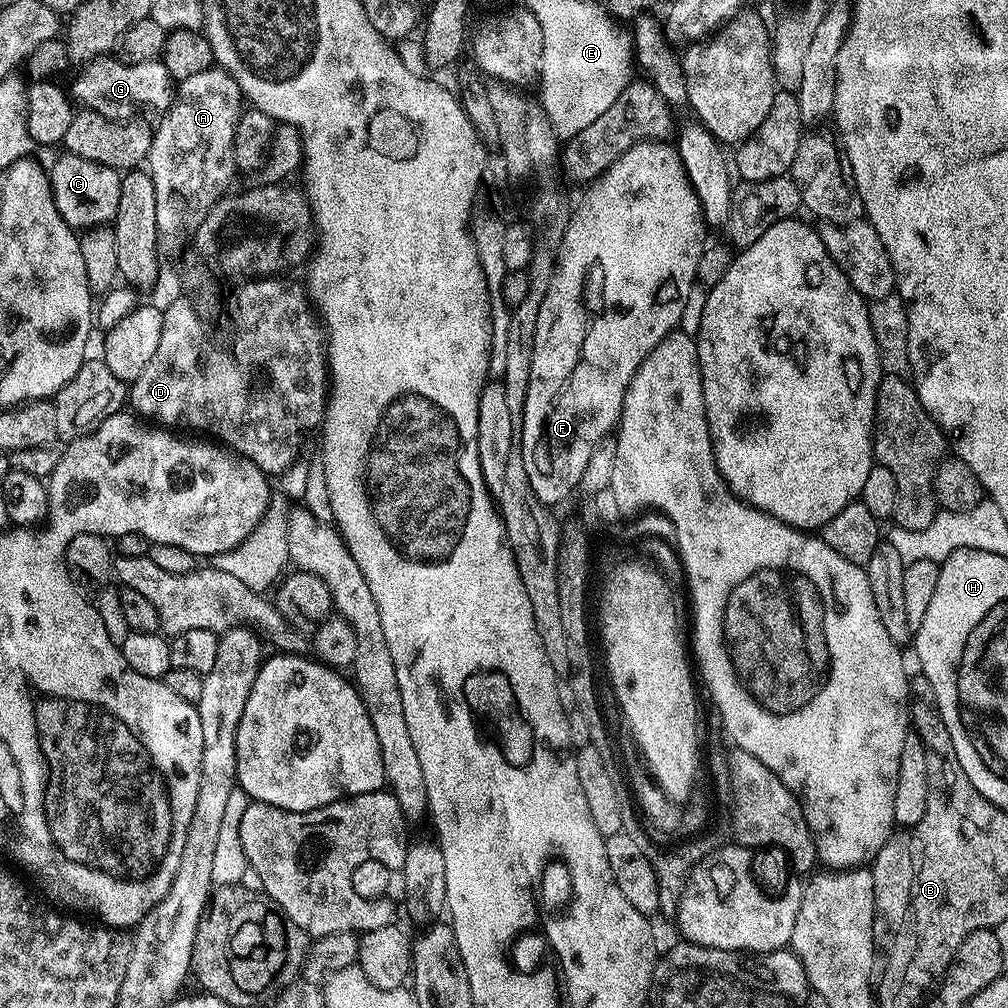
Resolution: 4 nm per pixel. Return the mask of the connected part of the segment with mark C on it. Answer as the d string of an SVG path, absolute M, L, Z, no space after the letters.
M61 155L50 167L50 183L52 201L65 224L73 230L87 230L115 221L121 173L82 157Z

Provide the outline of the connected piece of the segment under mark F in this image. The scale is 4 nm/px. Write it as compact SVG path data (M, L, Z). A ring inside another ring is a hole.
M655 140L637 142L630 150L626 150L626 154L622 154L622 158L613 162L598 179L591 181L583 192L584 197L581 198L580 205L573 210L568 225L562 228L560 246L555 255L556 268L552 271L552 281L546 290L546 298L538 310L530 382L526 386L522 422L518 425L518 455L526 468L530 490L544 506L560 504L572 491L575 493L579 489L582 470L586 468L586 462L590 462L590 454L594 454L600 443L609 439L610 433L619 425L626 390L638 366L642 366L642 362L650 354L650 350L658 346L658 342L662 342L672 332L677 331L682 318L682 306L686 306L686 298L697 283L695 271L698 267L698 258L706 247L706 240L704 240L706 225L700 214L701 197L697 189L690 186L680 155L671 143Z

